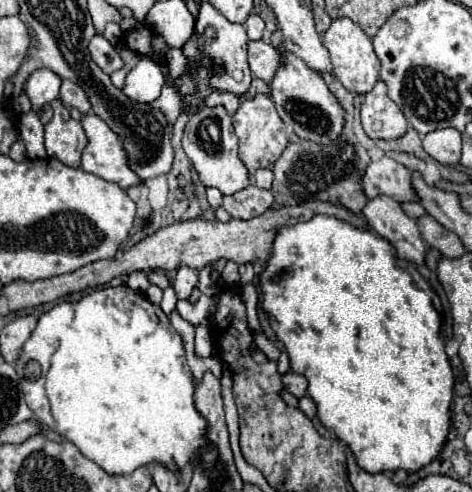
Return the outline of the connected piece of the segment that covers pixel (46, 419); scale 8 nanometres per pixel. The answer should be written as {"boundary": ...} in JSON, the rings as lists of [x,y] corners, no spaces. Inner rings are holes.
{"boundary":[[[126,285],[100,287],[80,301],[62,301],[42,313],[36,329],[22,347],[22,355],[16,359],[16,373],[26,403],[36,419],[72,441],[84,457],[96,461],[106,473],[128,475],[140,465],[154,461],[176,471],[182,469],[186,461],[192,461],[198,451],[204,451],[206,469],[210,469],[216,459],[214,447],[206,445],[206,419],[194,409],[194,377],[186,363],[180,335],[174,331],[160,305],[152,305],[146,295],[132,291]],[[30,361],[48,367],[48,375],[30,381],[30,375],[22,373],[22,367],[28,367]],[[46,381],[50,411],[44,407],[46,397],[34,397],[46,395]]]}

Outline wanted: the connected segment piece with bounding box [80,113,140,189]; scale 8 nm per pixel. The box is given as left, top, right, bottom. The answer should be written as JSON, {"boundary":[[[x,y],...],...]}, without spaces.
{"boundary":[[[88,113],[82,117],[82,127],[88,137],[88,145],[82,155],[82,169],[94,173],[106,181],[118,183],[122,189],[138,185],[140,179],[128,169],[126,151],[116,133],[96,115]]]}

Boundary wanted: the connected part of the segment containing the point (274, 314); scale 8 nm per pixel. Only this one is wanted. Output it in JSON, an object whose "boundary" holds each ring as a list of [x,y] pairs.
{"boundary":[[[314,215],[314,219],[286,225],[276,231],[272,253],[260,273],[260,289],[262,289],[262,309],[268,315],[268,323],[274,329],[276,337],[284,343],[284,349],[290,357],[290,367],[294,373],[304,375],[308,379],[308,395],[318,407],[320,423],[334,431],[334,435],[348,443],[350,451],[356,457],[356,463],[370,471],[370,473],[384,473],[384,471],[418,471],[428,465],[446,443],[450,431],[450,405],[452,405],[452,369],[448,357],[444,353],[444,339],[440,335],[440,315],[432,303],[432,289],[418,273],[418,269],[404,259],[396,257],[394,247],[380,235],[370,229],[358,229],[348,221],[336,219],[332,215]]]}

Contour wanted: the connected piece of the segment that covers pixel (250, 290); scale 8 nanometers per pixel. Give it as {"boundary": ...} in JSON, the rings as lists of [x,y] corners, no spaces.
{"boundary":[[[253,284],[242,286],[241,297],[246,305],[246,315],[248,327],[252,329],[252,333],[260,333],[260,321],[258,318],[259,297],[256,293],[256,287]]]}

